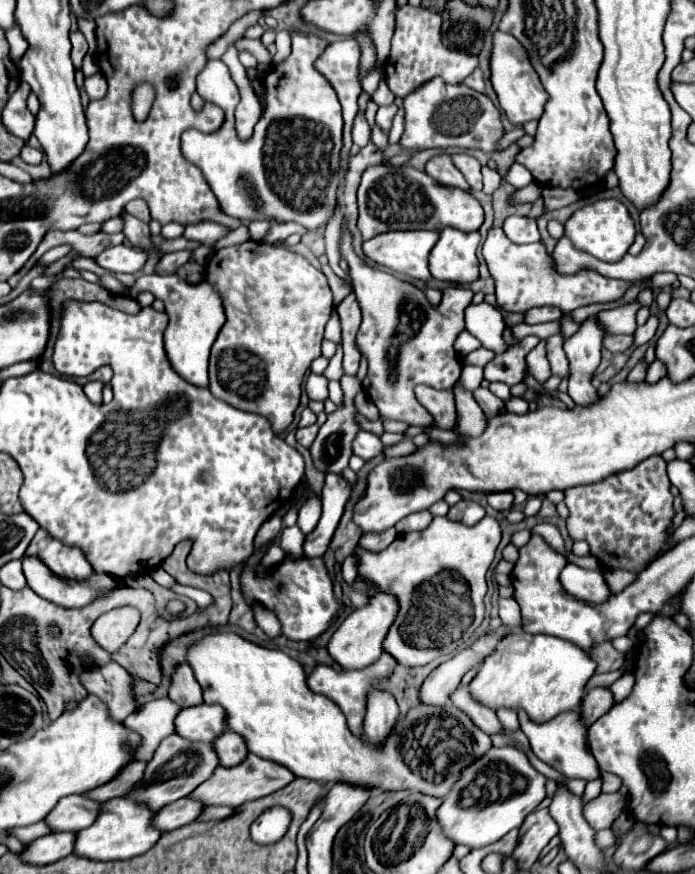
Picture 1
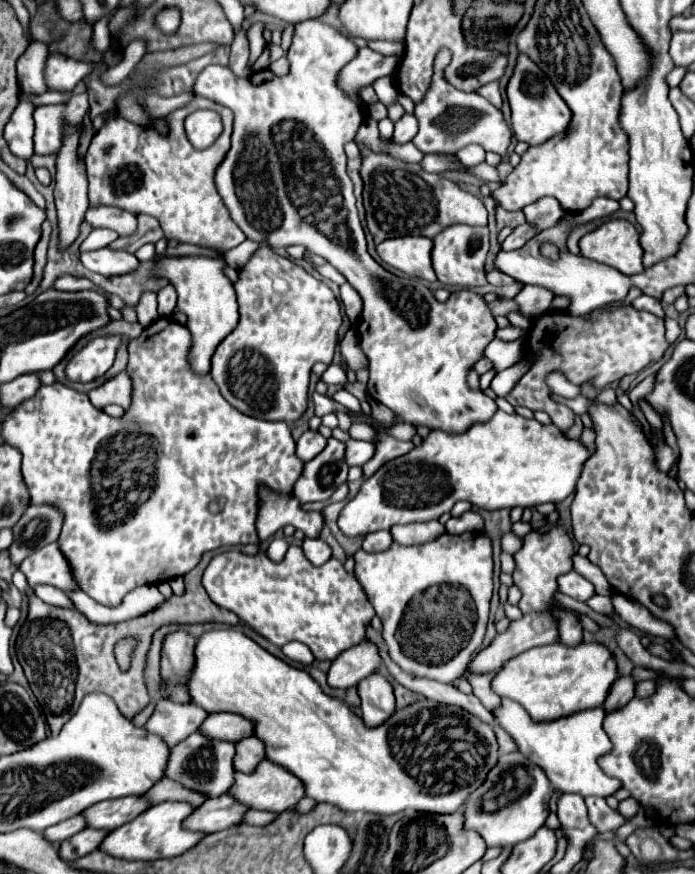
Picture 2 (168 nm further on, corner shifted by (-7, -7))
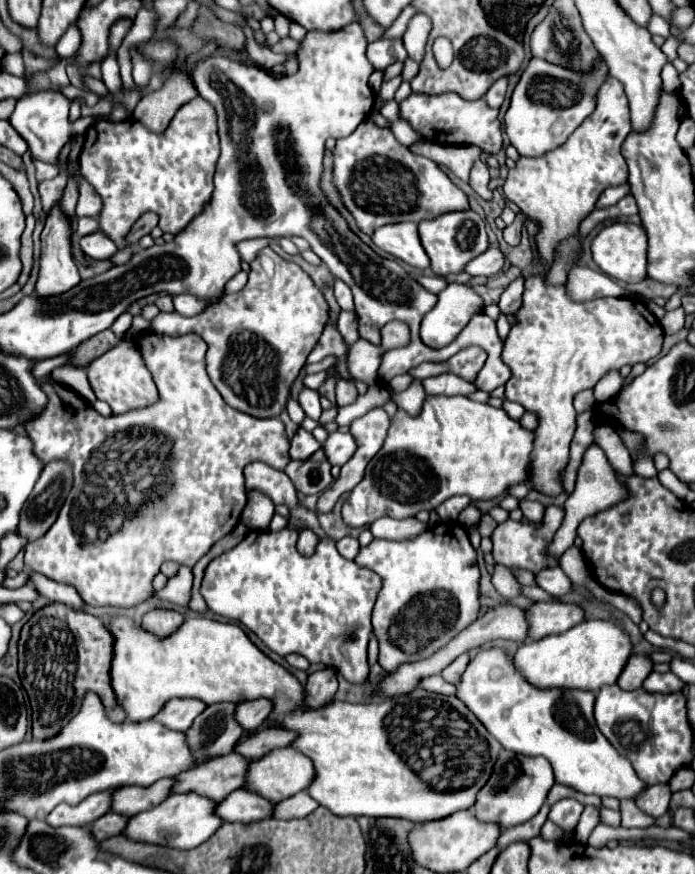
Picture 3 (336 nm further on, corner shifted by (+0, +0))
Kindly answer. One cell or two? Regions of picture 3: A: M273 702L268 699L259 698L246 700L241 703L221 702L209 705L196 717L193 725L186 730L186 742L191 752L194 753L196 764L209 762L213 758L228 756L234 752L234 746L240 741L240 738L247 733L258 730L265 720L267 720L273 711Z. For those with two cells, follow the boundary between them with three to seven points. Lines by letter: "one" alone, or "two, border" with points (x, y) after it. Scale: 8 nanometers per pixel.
A: two, border (238, 704), (234, 711), (234, 717), (245, 733)

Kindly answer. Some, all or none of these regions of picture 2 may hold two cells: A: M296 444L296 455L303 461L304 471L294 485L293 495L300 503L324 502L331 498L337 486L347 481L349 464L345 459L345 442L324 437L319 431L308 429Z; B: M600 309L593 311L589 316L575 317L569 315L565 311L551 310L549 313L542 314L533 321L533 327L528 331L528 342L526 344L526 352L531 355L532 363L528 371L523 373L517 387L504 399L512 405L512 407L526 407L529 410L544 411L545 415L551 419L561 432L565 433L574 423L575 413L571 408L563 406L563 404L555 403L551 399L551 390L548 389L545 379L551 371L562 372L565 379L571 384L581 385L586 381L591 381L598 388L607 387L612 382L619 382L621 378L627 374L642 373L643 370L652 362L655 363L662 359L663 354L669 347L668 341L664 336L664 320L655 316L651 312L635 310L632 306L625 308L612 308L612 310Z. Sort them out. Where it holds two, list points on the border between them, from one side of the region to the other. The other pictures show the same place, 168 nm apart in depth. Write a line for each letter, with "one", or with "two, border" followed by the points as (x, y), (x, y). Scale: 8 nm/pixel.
A: two, border (327, 439), (323, 448), (314, 457), (303, 463)
B: one

